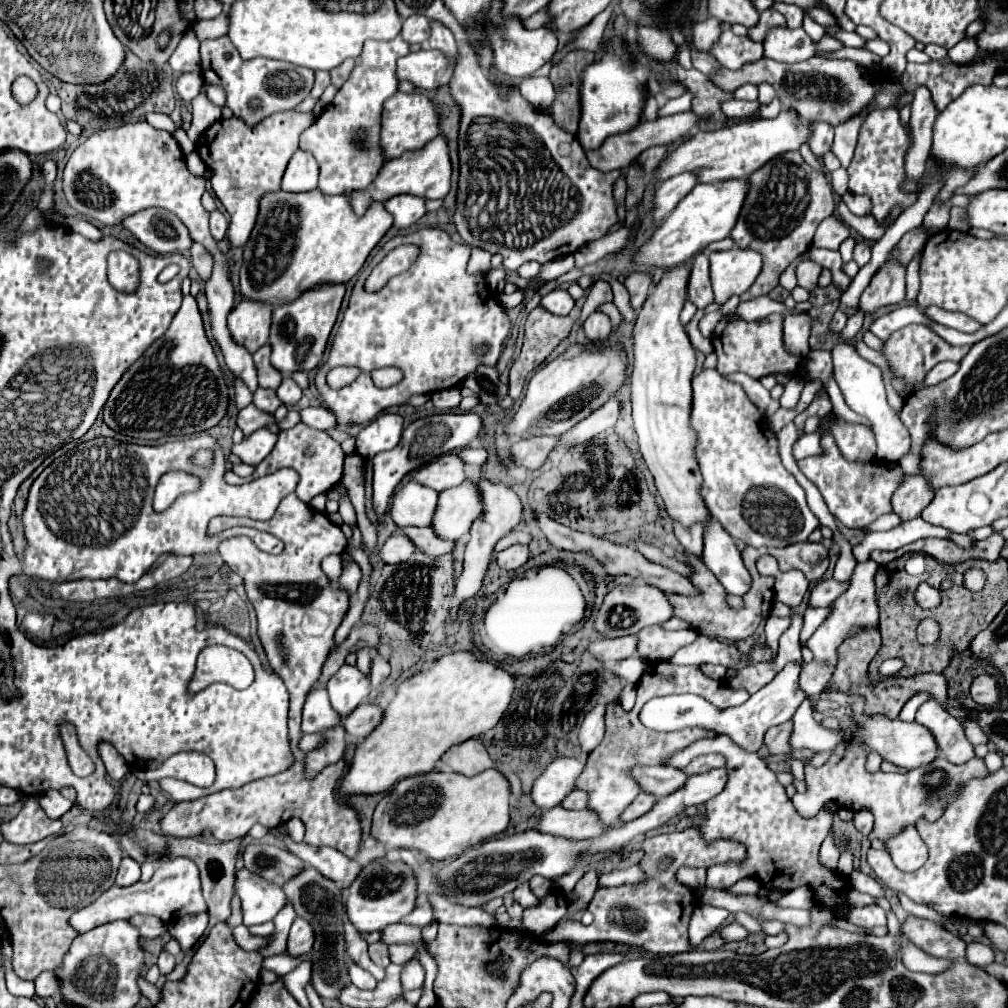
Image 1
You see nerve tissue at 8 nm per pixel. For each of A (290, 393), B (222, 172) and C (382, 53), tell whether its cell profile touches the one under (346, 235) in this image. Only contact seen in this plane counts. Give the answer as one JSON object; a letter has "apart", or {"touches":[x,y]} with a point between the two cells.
{"A":"apart","B":{"touches":[258,213]},"C":{"touches":[330,194]}}

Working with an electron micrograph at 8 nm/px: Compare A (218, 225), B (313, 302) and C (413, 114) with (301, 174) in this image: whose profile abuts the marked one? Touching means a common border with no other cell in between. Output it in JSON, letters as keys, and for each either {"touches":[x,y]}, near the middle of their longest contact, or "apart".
{"A":"apart","B":"apart","C":"apart"}

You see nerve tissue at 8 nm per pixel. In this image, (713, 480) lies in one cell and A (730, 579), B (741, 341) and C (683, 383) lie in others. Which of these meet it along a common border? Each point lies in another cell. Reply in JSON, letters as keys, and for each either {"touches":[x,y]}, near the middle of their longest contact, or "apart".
{"A":{"touches":[723,527]},"B":{"touches":[720,373]},"C":{"touches":[693,447]}}

